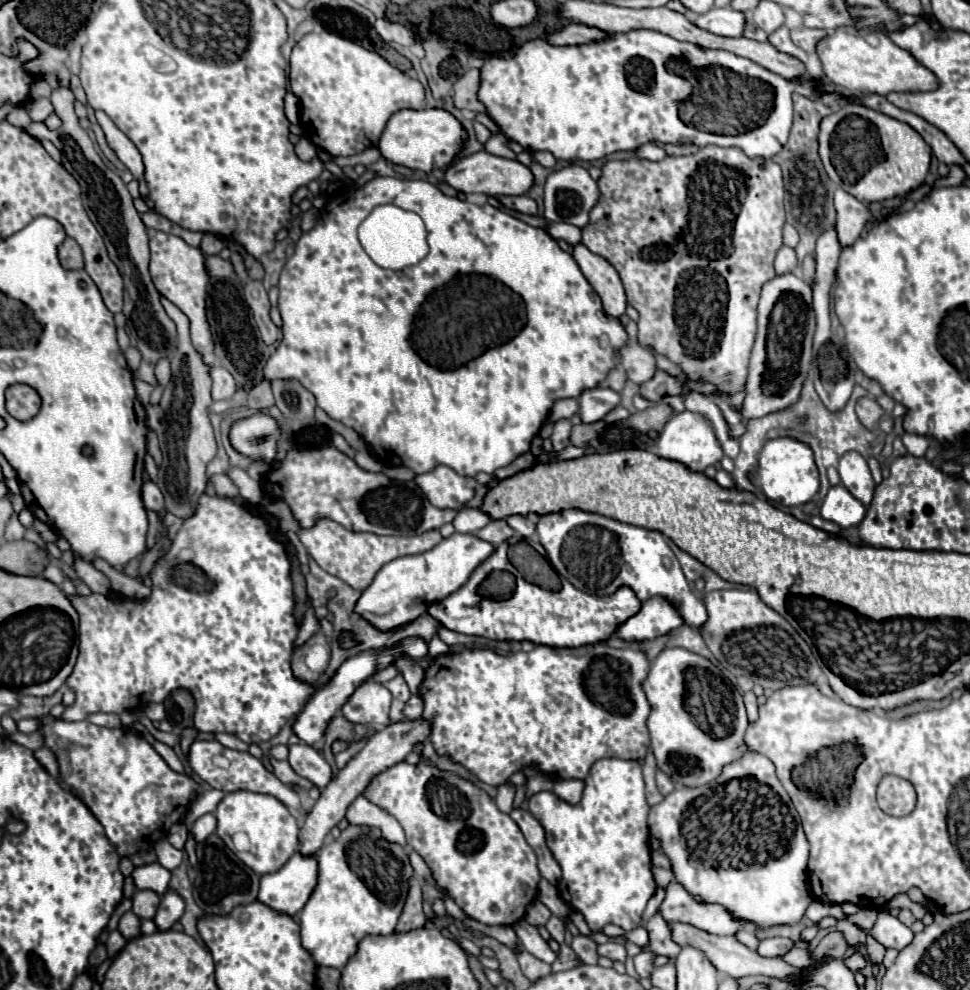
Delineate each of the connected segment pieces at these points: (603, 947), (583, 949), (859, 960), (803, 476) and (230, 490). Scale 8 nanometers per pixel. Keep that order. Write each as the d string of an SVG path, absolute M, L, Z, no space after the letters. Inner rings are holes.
M615 942L599 944L599 946L597 946L597 954L599 954L599 956L607 956L607 958L611 958L613 962L615 962L615 960L625 962L625 958L627 958L627 950L625 950L625 946L615 944Z
M579 934L574 937L570 946L576 955L579 956L581 962L590 965L597 964L597 958L599 958L599 956L595 954L595 946L597 946L597 944L589 937Z
M853 952L853 954L851 954L849 958L845 958L843 962L845 962L845 966L847 966L851 972L857 972L857 970L861 970L861 968L867 966L867 960L865 960L863 952Z
M777 438L765 442L759 454L759 464L751 474L751 482L769 500L779 502L783 506L801 506L811 502L811 498L819 492L819 474L813 462L811 448L791 438Z
M219 474L219 476L215 476L215 478L217 478L217 480L215 480L213 488L215 488L215 492L217 492L219 496L227 496L227 498L237 496L237 488L231 484L231 480L229 480L225 474Z

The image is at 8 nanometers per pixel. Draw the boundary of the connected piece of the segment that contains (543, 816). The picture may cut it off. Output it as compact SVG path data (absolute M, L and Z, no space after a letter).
M601 758L591 766L589 776L583 782L585 782L585 790L577 806L569 806L567 802L561 802L561 798L557 798L553 792L539 792L531 796L529 810L535 818L539 818L541 826L547 830L547 846L563 870L563 878L559 882L559 894L563 902L571 906L571 910L581 912L587 926L593 932L603 930L607 924L617 924L625 932L629 932L641 924L645 906L657 888L651 874L653 868L651 852L647 848L649 804L645 800L641 766L635 760Z

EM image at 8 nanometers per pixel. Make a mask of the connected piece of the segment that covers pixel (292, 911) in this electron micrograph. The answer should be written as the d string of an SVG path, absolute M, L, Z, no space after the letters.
M295 852L293 858L289 858L289 862L281 870L277 870L273 874L265 874L261 878L261 888L259 888L257 900L279 914L295 916L305 906L305 902L309 900L315 884L317 884L317 860L315 860L315 856L313 858L301 858L301 854Z

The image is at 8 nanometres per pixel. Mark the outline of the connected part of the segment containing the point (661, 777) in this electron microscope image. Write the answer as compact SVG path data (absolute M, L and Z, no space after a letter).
M657 770L657 786L659 786L659 792L663 794L663 796L667 796L667 794L671 794L673 790L675 790L675 784L671 782L671 778L665 774L665 772L661 772L661 770Z

